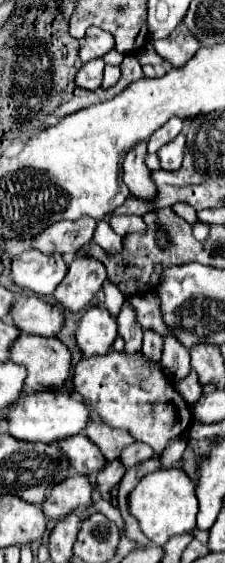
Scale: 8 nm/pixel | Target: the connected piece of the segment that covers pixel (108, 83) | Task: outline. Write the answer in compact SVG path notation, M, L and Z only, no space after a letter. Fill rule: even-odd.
M106 65L104 69L101 87L103 89L108 89L114 86L118 82L120 75L121 75L120 67Z

